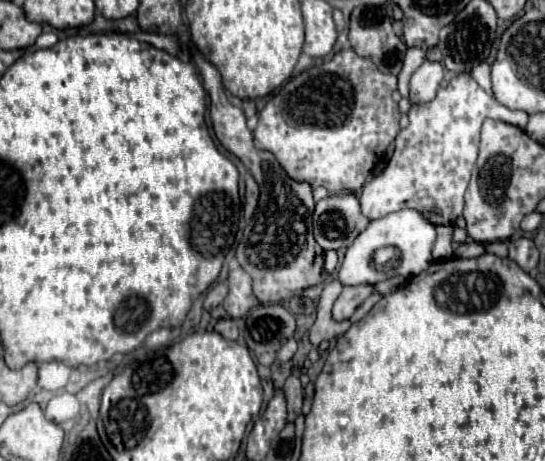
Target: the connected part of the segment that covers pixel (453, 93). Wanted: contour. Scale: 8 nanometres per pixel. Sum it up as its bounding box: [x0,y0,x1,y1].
[361,74,529,226]

